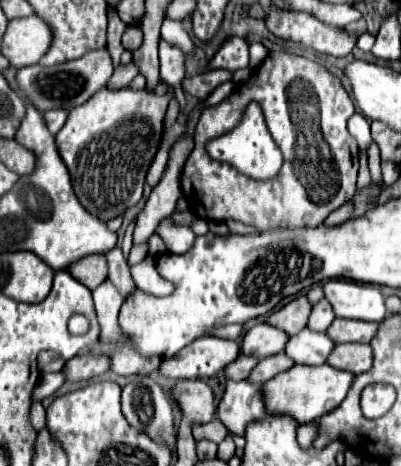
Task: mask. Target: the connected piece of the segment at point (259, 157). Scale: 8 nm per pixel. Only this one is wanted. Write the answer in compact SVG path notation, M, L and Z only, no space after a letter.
M249 106L247 112L245 112L243 122L235 130L231 130L229 134L225 134L225 136L221 136L217 140L211 140L207 144L207 150L209 150L209 154L213 158L229 162L229 164L237 164L239 172L243 172L243 174L247 174L251 178L257 178L257 180L275 178L279 174L279 170L281 170L281 164L283 164L281 150L275 146L265 122L263 122L261 110L257 106Z

